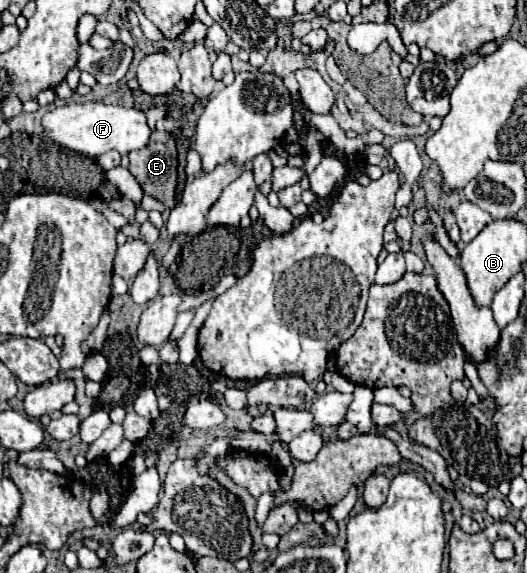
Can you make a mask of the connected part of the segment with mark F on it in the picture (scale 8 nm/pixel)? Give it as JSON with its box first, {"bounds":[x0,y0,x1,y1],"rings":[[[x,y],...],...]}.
{"bounds":[43,102,151,158],"rings":[[[69,102],[65,106],[59,106],[43,116],[43,128],[45,136],[55,144],[75,150],[79,154],[87,154],[91,158],[97,158],[99,154],[105,154],[109,150],[117,150],[119,154],[141,150],[149,144],[151,136],[151,128],[147,126],[143,110],[125,106],[107,106],[101,102],[85,102],[85,104]]]}

